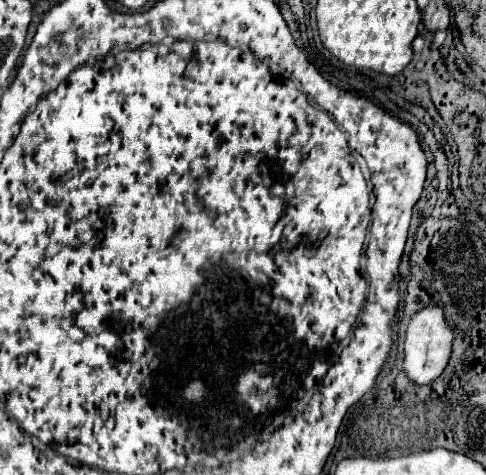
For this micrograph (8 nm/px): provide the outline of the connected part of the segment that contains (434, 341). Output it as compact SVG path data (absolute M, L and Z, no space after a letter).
M427 306L419 314L413 316L407 328L407 338L405 338L405 372L415 380L417 384L429 384L433 382L443 370L445 364L451 356L451 342L453 342L453 332L445 324L443 310L437 306Z

